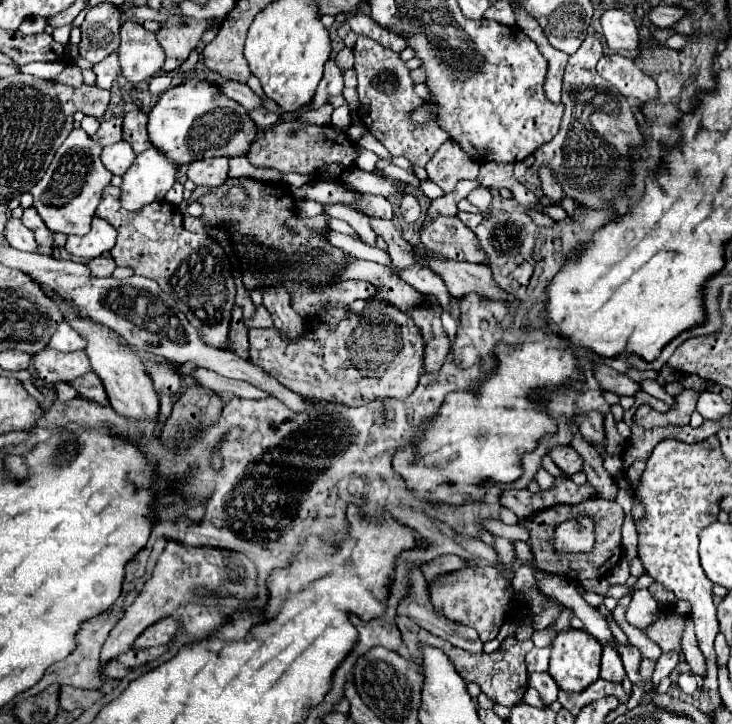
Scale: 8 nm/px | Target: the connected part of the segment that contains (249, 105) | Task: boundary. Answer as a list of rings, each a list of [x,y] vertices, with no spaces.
[[[226,82],[222,84],[222,92],[226,96],[230,96],[232,100],[240,102],[246,110],[254,110],[254,108],[262,108],[264,106],[264,100],[260,96],[256,96],[246,84],[242,82]]]

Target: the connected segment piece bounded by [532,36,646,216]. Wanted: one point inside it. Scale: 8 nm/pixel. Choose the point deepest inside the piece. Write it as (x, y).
(591, 157)

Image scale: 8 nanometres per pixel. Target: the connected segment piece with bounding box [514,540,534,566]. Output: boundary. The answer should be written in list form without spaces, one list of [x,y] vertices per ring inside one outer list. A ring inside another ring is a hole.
[[[514,540],[514,546],[516,546],[516,556],[518,556],[520,560],[526,560],[526,562],[530,562],[530,564],[534,566],[534,558],[532,558],[530,546],[528,546],[526,542],[522,542],[522,540]]]

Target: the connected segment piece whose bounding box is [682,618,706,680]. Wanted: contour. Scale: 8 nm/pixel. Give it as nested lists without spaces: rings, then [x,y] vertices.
[[[690,618],[690,624],[686,624],[686,632],[682,634],[682,650],[684,650],[684,658],[690,666],[690,670],[704,680],[706,676],[706,660],[702,656],[702,650],[698,648],[698,642],[696,642],[696,636],[694,636],[694,624],[692,624],[692,618]]]

